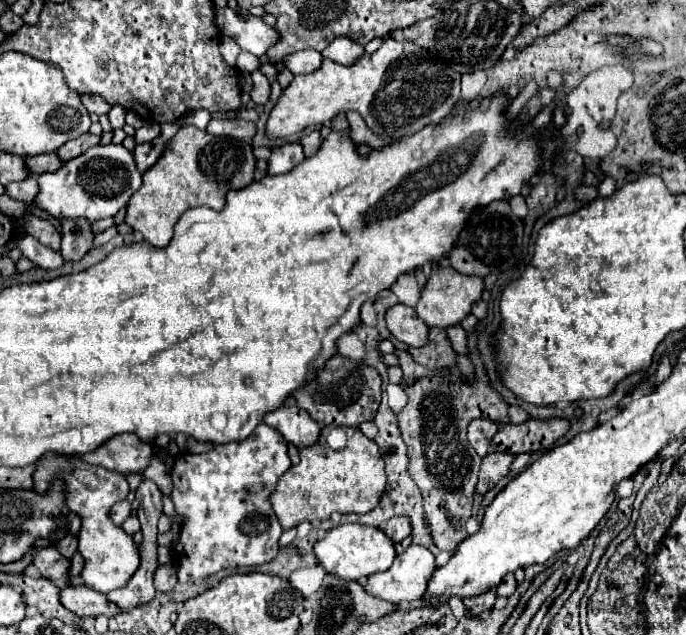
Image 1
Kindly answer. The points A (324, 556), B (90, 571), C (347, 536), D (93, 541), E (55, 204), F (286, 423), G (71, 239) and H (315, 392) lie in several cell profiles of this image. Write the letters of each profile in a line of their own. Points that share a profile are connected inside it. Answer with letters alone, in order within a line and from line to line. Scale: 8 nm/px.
A C
B D
E
F
G
H

